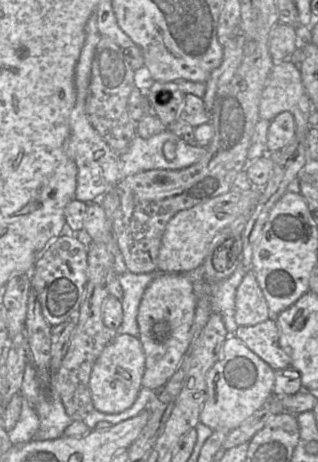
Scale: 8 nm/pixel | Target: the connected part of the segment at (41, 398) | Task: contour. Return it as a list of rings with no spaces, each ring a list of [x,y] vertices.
[[[29,362],[24,368],[20,393],[22,399],[35,408],[39,419],[39,427],[33,439],[45,441],[63,436],[72,419],[66,414],[58,393],[51,387],[51,382],[48,390],[40,387],[35,370]]]

